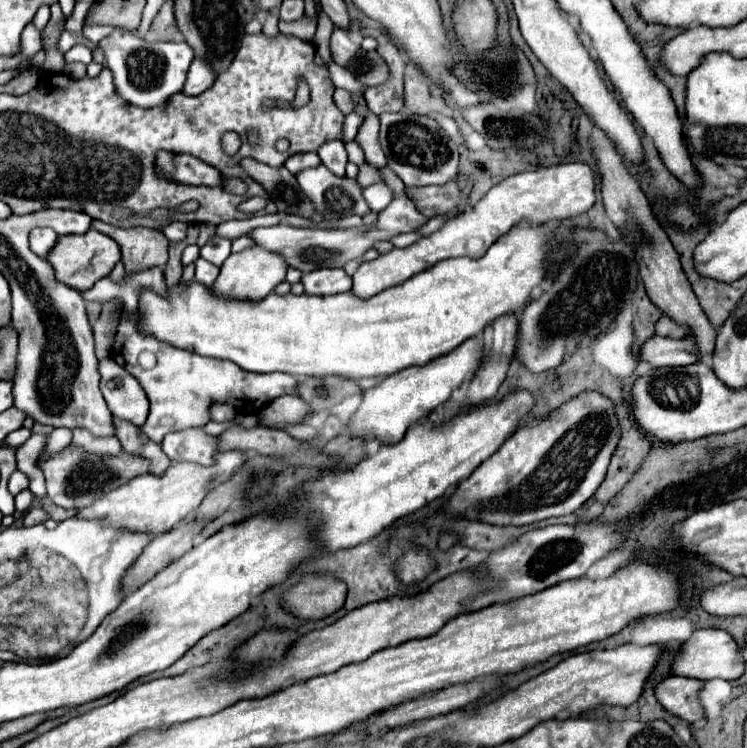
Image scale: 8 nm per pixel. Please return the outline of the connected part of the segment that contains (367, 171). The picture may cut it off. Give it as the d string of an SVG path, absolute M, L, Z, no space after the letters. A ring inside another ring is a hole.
M364 164L364 166L360 166L360 174L358 174L356 182L358 182L362 188L366 188L366 186L370 186L370 184L374 184L374 182L382 182L382 176L378 176L378 168L376 168L376 166Z

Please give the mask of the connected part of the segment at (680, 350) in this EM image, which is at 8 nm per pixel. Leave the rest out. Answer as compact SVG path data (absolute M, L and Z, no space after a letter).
M652 336L640 346L640 360L660 368L660 366L686 366L698 362L696 344L690 338L670 340L662 336Z

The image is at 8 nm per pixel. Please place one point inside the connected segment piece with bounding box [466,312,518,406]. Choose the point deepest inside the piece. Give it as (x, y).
(499, 336)

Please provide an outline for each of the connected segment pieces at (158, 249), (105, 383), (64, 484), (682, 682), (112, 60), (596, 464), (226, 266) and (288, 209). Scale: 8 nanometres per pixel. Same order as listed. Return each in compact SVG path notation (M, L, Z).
M92 220L94 230L114 238L122 248L122 262L128 274L164 266L168 260L168 240L160 230L148 228L114 228L102 220Z
M102 360L98 366L100 390L108 402L110 412L126 422L142 426L146 422L146 392L122 366L112 360Z
M64 448L58 456L52 456L50 460L38 462L46 476L46 488L48 498L62 506L62 508L84 508L86 504L92 504L98 500L98 496L104 496L106 492L126 484L134 476L146 474L146 460L142 456L134 456L128 452L122 452L122 456L90 456L78 448Z
M668 676L666 680L656 684L654 696L668 712L692 724L706 716L698 700L700 688L702 688L700 680L684 676Z
M120 28L102 38L100 44L106 56L106 64L114 72L118 94L122 94L126 102L142 108L154 108L166 102L172 94L180 92L194 58L194 52L186 42L146 42Z
M584 392L562 404L546 418L538 418L512 434L496 454L480 464L470 478L460 482L448 500L448 512L472 520L486 520L494 526L526 526L552 516L570 514L578 510L602 484L618 438L620 428L614 404L610 404L606 396L598 396L598 392Z
M248 248L240 254L232 254L220 268L218 280L212 284L212 292L220 298L230 298L230 300L248 300L248 302L258 302L270 294L286 276L288 264L280 258L274 256L272 252L266 252L264 248Z
M242 158L240 166L250 178L254 178L268 192L270 200L274 200L274 204L278 206L278 212L298 216L304 214L306 218L314 214L314 206L300 192L294 174L290 174L284 166L272 168L262 162L256 162L254 158Z

